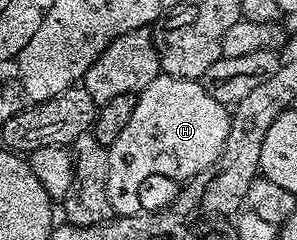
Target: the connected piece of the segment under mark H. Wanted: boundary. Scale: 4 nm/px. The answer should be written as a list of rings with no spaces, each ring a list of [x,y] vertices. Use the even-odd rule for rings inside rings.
[[[158,75],[137,96],[134,115],[126,130],[108,148],[108,197],[116,216],[134,216],[141,211],[140,191],[151,176],[187,182],[210,167],[222,154],[230,112],[210,94],[200,80]]]

